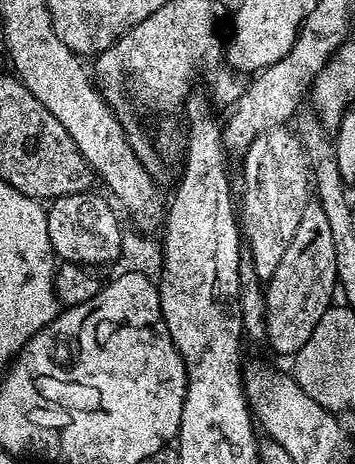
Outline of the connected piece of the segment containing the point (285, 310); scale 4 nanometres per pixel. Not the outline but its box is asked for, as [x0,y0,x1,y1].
[264,201,337,357]

